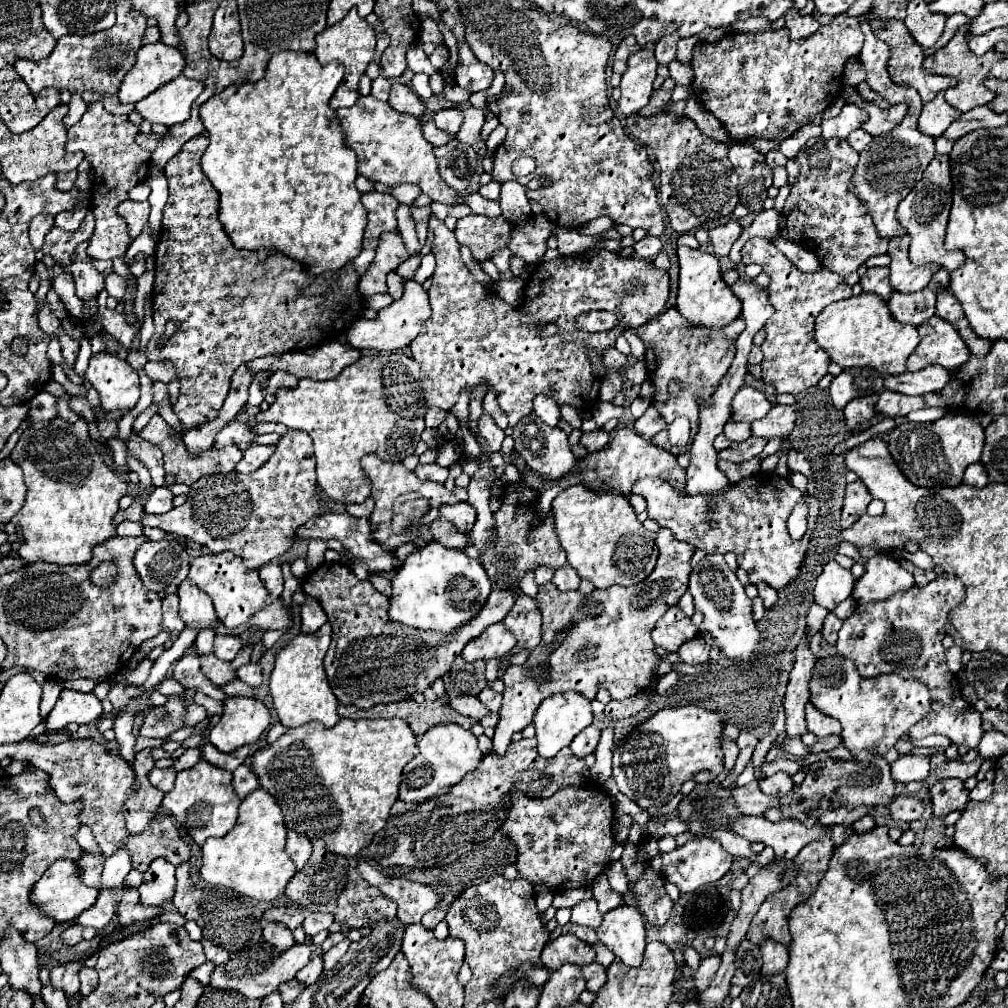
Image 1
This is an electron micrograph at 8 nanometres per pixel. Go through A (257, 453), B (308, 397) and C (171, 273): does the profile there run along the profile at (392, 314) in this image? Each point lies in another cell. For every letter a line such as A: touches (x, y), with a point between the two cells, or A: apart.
A: apart
B: touches (381, 352)
C: touches (352, 324)

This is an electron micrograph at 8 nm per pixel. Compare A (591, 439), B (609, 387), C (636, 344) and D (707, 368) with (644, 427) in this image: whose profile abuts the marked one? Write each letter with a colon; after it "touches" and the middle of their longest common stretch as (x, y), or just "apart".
A: apart
B: apart
C: apart
D: touches (659, 413)

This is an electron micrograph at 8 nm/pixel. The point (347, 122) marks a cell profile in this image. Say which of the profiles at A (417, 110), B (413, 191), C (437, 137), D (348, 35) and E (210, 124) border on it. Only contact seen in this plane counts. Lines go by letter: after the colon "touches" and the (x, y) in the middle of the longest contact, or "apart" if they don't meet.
A: touches (403, 112)
B: touches (410, 183)
C: touches (424, 136)
D: touches (349, 106)
E: touches (344, 141)

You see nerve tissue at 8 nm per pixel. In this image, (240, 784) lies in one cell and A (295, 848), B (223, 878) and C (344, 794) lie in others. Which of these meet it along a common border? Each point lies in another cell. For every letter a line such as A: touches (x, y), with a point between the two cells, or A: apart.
A: apart
B: touches (250, 793)
C: touches (255, 775)

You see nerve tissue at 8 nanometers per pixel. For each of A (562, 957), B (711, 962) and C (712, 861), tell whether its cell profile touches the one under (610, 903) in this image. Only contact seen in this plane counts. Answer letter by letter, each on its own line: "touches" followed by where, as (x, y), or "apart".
A: apart
B: apart
C: apart

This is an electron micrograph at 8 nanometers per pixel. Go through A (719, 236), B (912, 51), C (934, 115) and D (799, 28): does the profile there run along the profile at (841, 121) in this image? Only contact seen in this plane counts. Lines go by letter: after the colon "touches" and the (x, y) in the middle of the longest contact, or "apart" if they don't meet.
A: apart
B: apart
C: apart
D: apart

